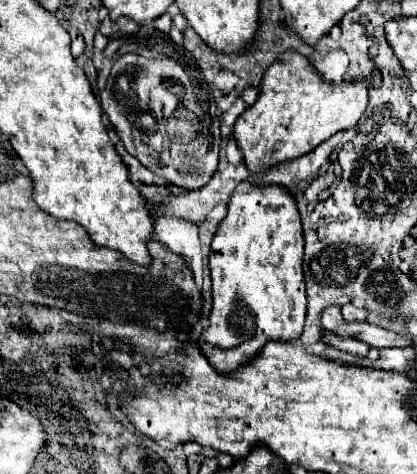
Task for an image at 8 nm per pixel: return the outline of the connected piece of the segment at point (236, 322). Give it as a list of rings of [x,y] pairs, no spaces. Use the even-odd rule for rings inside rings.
[[[240,182],[228,202],[228,214],[220,222],[212,240],[210,270],[212,270],[212,312],[210,328],[206,328],[198,340],[202,354],[222,374],[234,372],[240,364],[246,364],[262,346],[270,340],[300,338],[306,316],[306,286],[302,274],[304,258],[304,234],[300,226],[300,214],[296,202],[282,186],[252,186]]]

